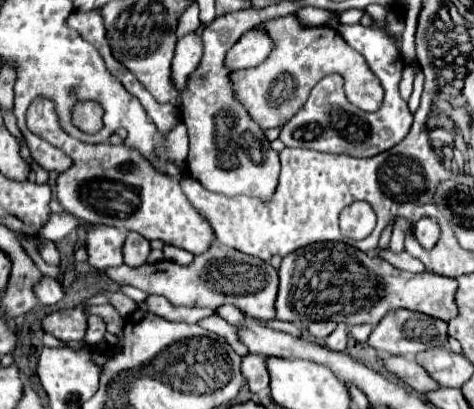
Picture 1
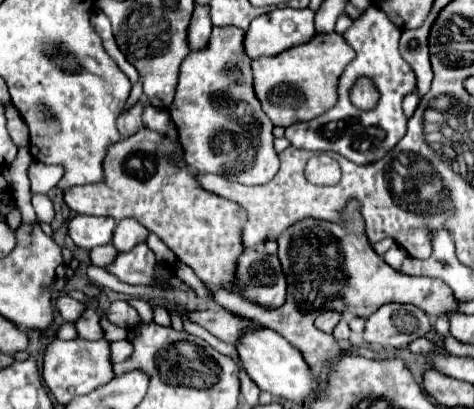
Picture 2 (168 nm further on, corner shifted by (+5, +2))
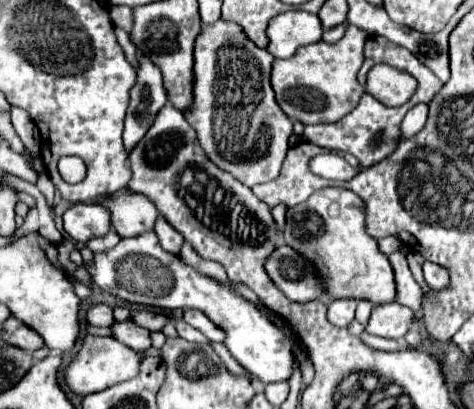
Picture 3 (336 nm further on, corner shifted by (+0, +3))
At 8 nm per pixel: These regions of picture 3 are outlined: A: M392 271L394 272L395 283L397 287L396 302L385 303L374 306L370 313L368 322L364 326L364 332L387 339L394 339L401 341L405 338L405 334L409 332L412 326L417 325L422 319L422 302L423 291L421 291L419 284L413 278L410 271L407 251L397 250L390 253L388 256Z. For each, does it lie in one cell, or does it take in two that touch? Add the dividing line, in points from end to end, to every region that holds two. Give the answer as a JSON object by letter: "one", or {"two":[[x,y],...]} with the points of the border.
{"A":{"two":[[395,302],[407,306],[412,311],[415,324]]}}

